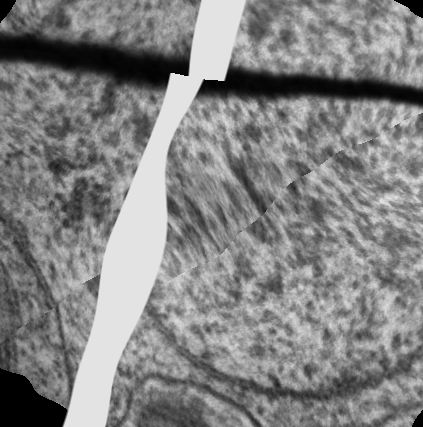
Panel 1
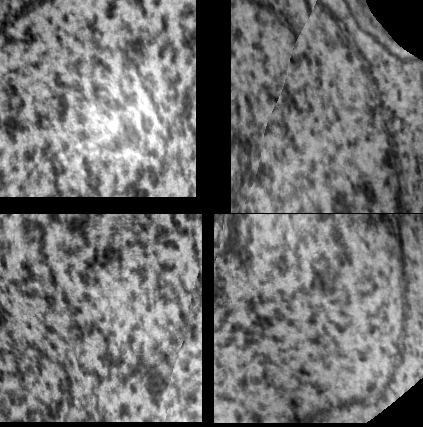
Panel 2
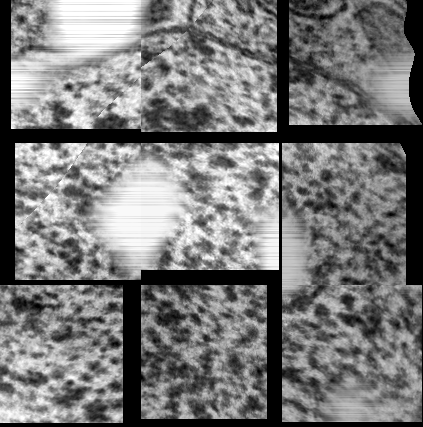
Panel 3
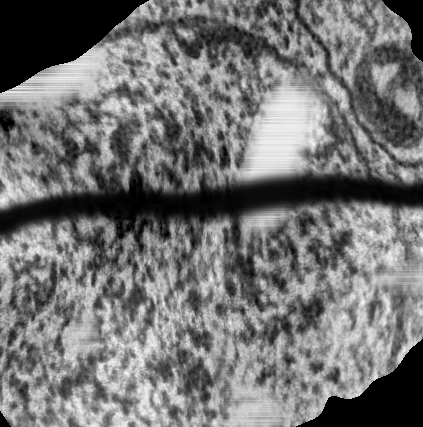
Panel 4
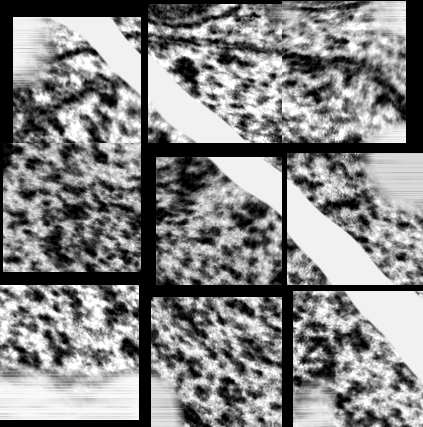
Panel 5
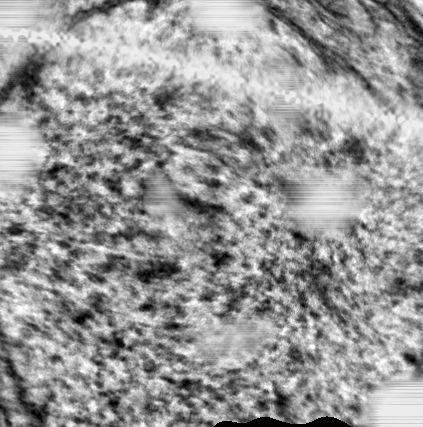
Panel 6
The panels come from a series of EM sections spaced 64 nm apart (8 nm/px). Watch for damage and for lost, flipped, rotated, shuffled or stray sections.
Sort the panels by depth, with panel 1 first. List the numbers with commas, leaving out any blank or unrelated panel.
1, 6, 2, 4, 5, 3

